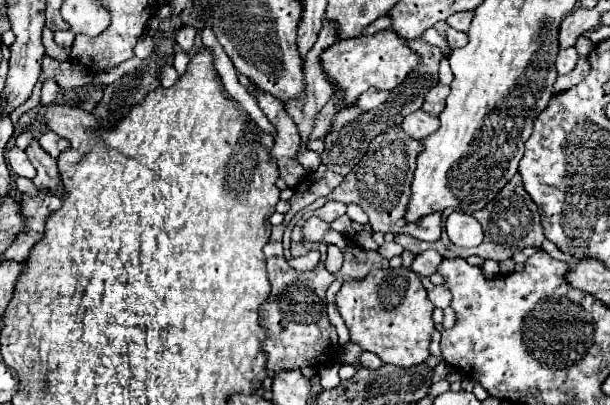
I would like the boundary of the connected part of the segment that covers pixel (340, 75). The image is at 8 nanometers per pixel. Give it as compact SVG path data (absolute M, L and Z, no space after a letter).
M384 30L372 36L354 36L354 38L344 38L326 48L320 54L322 68L336 92L340 88L344 92L344 100L340 108L354 106L358 102L358 96L366 92L368 88L378 88L378 90L394 90L406 76L408 72L418 64L418 54L410 52L404 40L398 38L392 30Z

